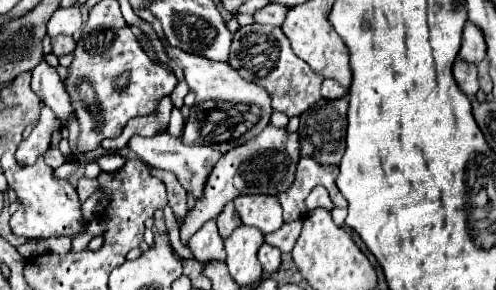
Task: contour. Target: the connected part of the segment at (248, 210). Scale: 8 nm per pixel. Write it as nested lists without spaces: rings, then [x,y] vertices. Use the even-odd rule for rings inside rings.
[[[243,194],[235,198],[235,208],[247,226],[259,228],[263,234],[275,232],[281,228],[283,218],[281,218],[281,206],[277,196],[269,194]]]

